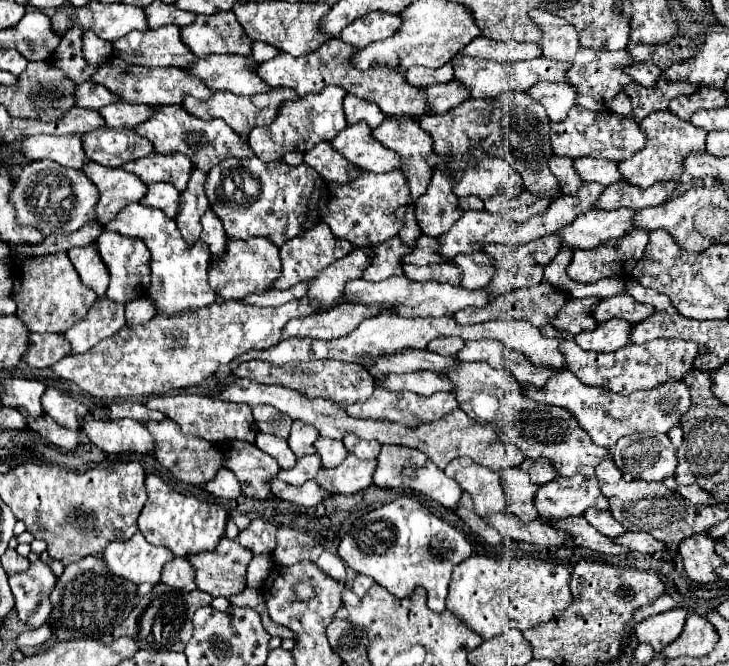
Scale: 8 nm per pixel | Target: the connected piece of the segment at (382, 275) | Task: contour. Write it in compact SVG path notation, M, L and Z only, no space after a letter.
M391 237L383 243L373 245L371 265L363 271L365 281L383 281L391 275L401 275L401 257L409 253L409 247L397 241L397 237Z

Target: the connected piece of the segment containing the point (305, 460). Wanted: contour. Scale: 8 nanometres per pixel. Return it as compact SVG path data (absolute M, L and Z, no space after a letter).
M315 453L301 457L297 465L291 469L281 469L277 477L289 485L303 485L305 481L313 479L319 473L319 469L321 469L321 457Z

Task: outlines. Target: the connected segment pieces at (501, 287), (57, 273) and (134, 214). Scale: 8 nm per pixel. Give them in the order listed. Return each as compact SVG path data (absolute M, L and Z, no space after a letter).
M549 235L549 237L541 237L537 241L529 241L529 245L521 245L517 249L509 249L507 245L489 245L489 249L485 253L493 259L493 269L495 269L491 281L485 289L489 291L491 297L499 297L509 291L515 291L521 287L533 287L533 285L541 283L543 267L557 255L557 241L553 241L553 235Z
M53 253L49 257L35 257L21 261L19 269L19 291L15 291L17 317L27 325L29 331L37 333L63 333L73 325L73 321L81 319L89 305L97 299L95 291L85 287L73 269L67 253Z
M131 203L123 207L113 219L113 223L105 225L105 229L119 231L121 235L127 235L127 237L137 237L147 245L151 253L151 263L149 263L151 285L147 289L147 297L155 303L157 315L175 317L175 315L203 309L215 303L215 293L213 289L209 289L209 283L207 283L207 269L211 259L209 247L201 239L197 239L193 245L183 241L175 221L165 217L165 213L153 207L145 207L141 203Z

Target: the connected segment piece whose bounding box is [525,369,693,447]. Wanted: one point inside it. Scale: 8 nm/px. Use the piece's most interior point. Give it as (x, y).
(606, 416)

